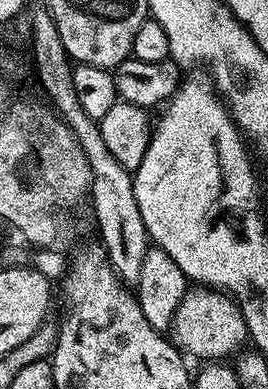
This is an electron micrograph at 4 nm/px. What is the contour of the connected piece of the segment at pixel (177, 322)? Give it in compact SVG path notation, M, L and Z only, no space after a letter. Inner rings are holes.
M194 286L187 290L174 315L173 332L173 343L177 344L183 353L191 352L192 355L199 356L202 362L225 361L225 356L233 357L241 353L248 344L244 314L231 297L224 292L217 292L214 288Z

